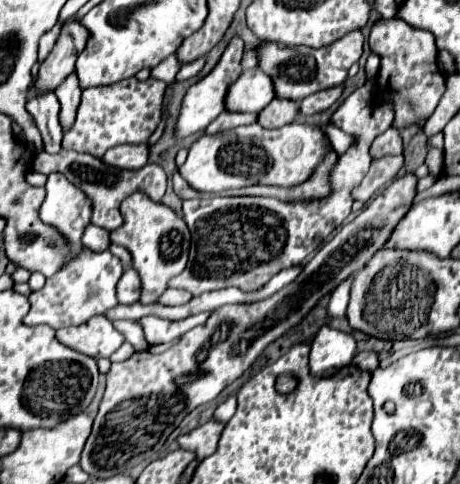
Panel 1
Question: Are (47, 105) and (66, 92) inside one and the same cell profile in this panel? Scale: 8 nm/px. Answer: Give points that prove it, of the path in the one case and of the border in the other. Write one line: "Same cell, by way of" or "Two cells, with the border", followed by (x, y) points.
Two cells, with the border (54, 93), (57, 96), (57, 99), (60, 103), (58, 120), (61, 124), (62, 132), (64, 134)

